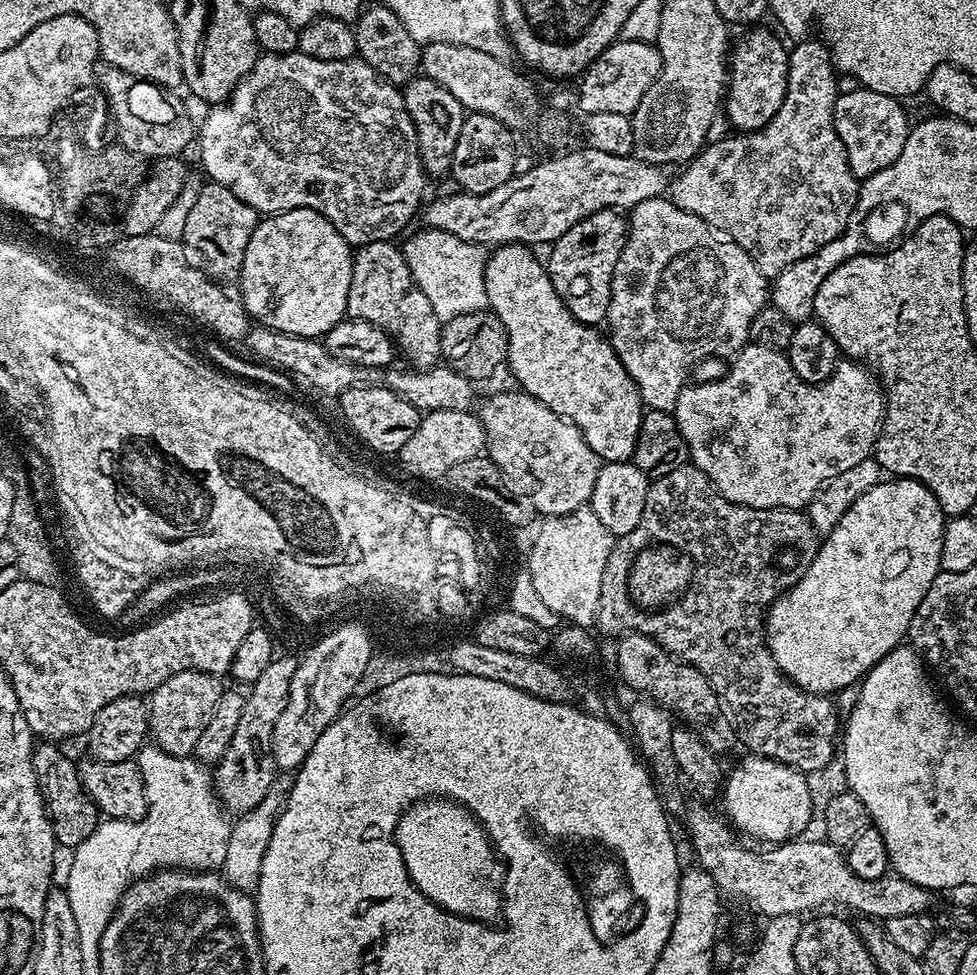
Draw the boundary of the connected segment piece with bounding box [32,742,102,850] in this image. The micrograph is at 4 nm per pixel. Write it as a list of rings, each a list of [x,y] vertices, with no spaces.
[[[56,742],[37,743],[32,749],[32,765],[36,768],[40,793],[45,798],[50,798],[46,807],[50,813],[57,845],[64,847],[65,844],[68,850],[72,850],[76,845],[86,842],[90,834],[94,834],[96,825],[100,823],[102,816],[96,804],[84,790],[77,761],[72,761],[60,747],[61,745]]]

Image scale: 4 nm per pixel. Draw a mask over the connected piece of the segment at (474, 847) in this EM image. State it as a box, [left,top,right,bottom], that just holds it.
[396,798,506,922]

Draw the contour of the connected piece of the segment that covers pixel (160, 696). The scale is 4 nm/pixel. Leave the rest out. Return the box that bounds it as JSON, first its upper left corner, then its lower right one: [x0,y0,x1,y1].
[148,670,222,756]

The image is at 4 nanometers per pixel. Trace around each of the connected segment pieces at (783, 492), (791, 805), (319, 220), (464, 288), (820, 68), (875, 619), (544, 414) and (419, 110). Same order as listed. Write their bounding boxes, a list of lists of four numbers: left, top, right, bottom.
[[675,342,886,509],[722,754,814,846],[238,208,353,337],[402,230,488,322],[670,39,858,278],[766,478,945,694],[478,390,601,517],[402,74,466,177]]

